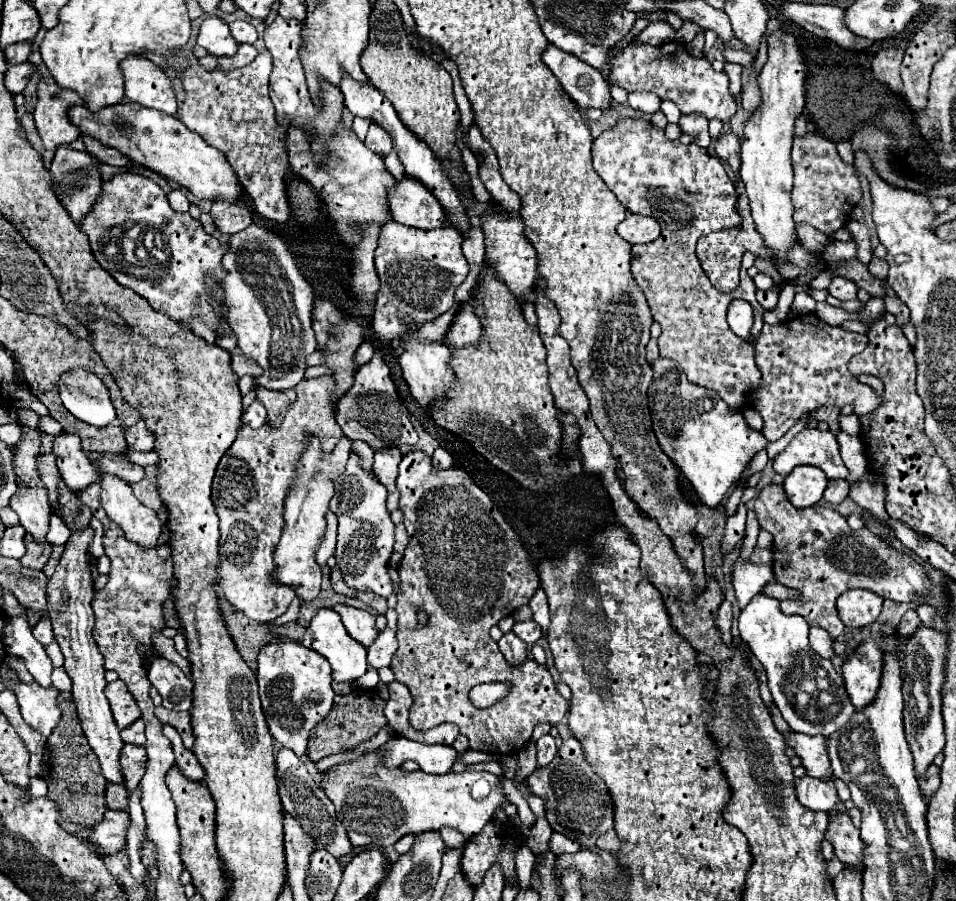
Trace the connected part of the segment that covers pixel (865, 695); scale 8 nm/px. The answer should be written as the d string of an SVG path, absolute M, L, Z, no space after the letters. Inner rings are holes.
M862 640L844 660L842 678L856 710L874 700L882 678L882 652L874 640Z

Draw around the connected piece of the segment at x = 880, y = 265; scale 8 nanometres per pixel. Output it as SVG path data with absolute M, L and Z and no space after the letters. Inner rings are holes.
M873 256L868 265L868 269L873 277L884 280L887 278L889 266L885 259Z

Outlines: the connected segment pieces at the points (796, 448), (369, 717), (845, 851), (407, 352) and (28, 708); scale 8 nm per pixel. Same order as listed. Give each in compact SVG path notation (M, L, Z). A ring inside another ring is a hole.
M804 428L792 442L774 458L774 470L780 476L788 476L794 466L810 464L818 466L826 472L828 478L846 478L848 468L840 458L840 448L836 436L828 430L822 432L818 428Z
M356 690L350 696L336 696L334 706L328 712L328 716L324 718L324 722L316 724L316 728L312 730L312 736L308 738L306 756L312 762L318 762L324 756L354 750L360 742L374 738L378 734L378 730L384 728L384 726L386 726L384 700L378 696L378 692L374 692L374 690L370 690L370 692Z
M844 810L830 812L830 822L826 828L826 840L832 842L834 852L836 852L840 862L852 864L852 866L862 864L864 844L860 842L860 830L854 828L850 816Z
M410 340L404 342L404 350L398 358L398 364L402 368L402 376L410 388L410 394L418 400L418 404L428 406L434 400L444 400L446 388L450 388L454 380L454 372L448 368L450 350L444 344L432 342L432 340Z
M16 684L14 694L20 704L22 718L44 738L50 736L50 732L60 722L60 708L58 708L58 694L60 690L50 686L42 688L40 684Z

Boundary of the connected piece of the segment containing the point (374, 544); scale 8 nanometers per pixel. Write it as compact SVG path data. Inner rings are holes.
M350 454L344 474L336 480L336 494L330 510L338 518L338 544L334 558L344 582L356 592L370 590L388 598L392 594L388 562L394 552L394 524L390 520L390 512L386 510L386 488L360 468L356 454Z

